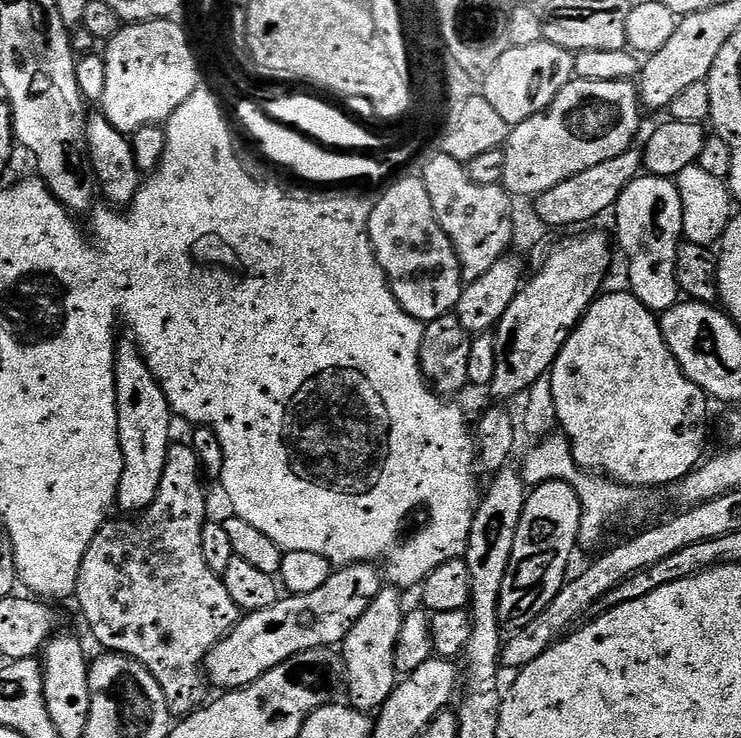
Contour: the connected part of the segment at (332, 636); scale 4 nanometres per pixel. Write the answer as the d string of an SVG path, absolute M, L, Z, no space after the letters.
M375 563L337 567L319 590L297 596L285 595L277 600L274 606L270 606L266 610L241 615L240 621L229 630L226 638L222 638L212 647L210 654L204 660L203 671L206 673L207 679L211 683L213 680L220 690L245 688L258 678L262 678L262 674L274 670L274 666L278 666L306 650L343 645L346 634L352 629L354 622L358 622L358 618L362 618L362 614L366 614L370 602L374 602L381 587L382 572Z

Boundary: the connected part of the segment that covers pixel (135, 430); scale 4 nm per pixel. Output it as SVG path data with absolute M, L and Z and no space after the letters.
M121 339L117 343L114 366L118 434L124 459L122 478L118 482L116 491L116 504L124 514L146 509L150 506L150 502L154 502L156 491L162 482L168 445L173 439L172 420L174 421L174 413L170 405L164 402L159 382L149 372L147 362L140 355L139 347L134 346L131 339L128 340Z

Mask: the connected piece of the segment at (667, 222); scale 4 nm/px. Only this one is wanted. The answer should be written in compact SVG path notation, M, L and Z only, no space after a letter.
M641 174L624 187L614 209L614 240L628 259L628 284L638 302L662 314L681 303L682 293L676 277L676 251L684 235L682 198L675 179Z

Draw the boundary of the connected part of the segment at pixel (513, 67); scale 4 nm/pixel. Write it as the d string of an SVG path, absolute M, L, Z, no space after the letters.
M542 39L534 42L534 46L513 46L498 58L494 70L490 70L482 78L482 95L494 111L509 126L526 122L539 112L545 112L554 102L558 90L566 86L576 75L576 58L573 53L562 46L554 46L550 41Z

